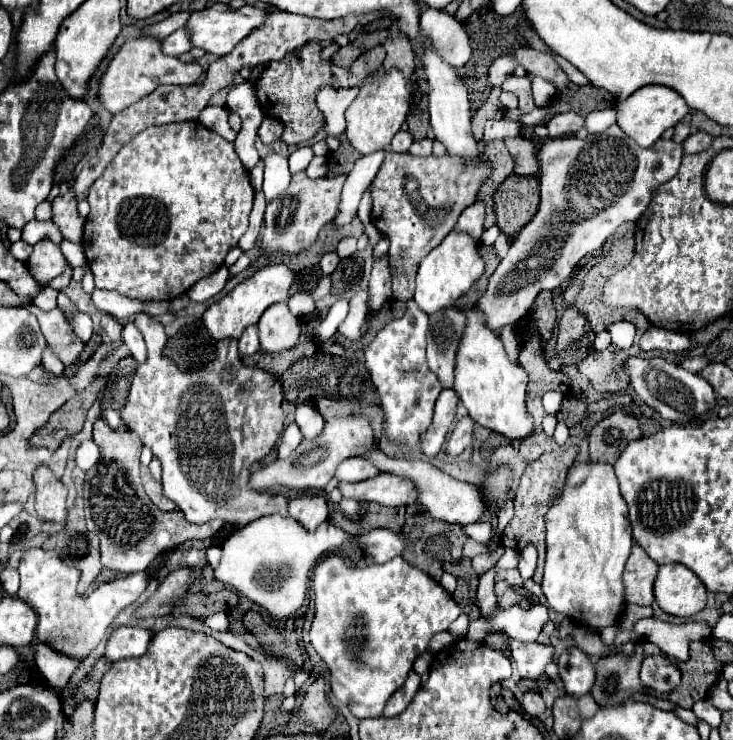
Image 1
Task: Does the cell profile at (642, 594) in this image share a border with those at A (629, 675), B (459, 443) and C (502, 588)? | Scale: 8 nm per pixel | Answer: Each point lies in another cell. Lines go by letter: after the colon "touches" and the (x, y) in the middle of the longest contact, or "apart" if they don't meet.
A: apart
B: apart
C: apart

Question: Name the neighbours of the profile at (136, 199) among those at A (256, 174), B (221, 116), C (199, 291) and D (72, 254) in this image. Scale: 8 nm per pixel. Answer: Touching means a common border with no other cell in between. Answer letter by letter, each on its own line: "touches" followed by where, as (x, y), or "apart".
A: touches (250, 182)
B: touches (214, 130)
C: touches (203, 278)
D: touches (85, 254)

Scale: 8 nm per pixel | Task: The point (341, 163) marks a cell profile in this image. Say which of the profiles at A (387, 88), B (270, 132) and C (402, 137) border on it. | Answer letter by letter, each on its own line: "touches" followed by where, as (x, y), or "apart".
A: touches (352, 146)
B: apart
C: apart

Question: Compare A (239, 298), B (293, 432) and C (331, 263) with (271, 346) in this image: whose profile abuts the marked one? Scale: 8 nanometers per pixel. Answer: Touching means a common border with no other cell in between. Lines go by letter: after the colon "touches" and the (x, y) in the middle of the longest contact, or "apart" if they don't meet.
A: touches (268, 308)
B: apart
C: apart

